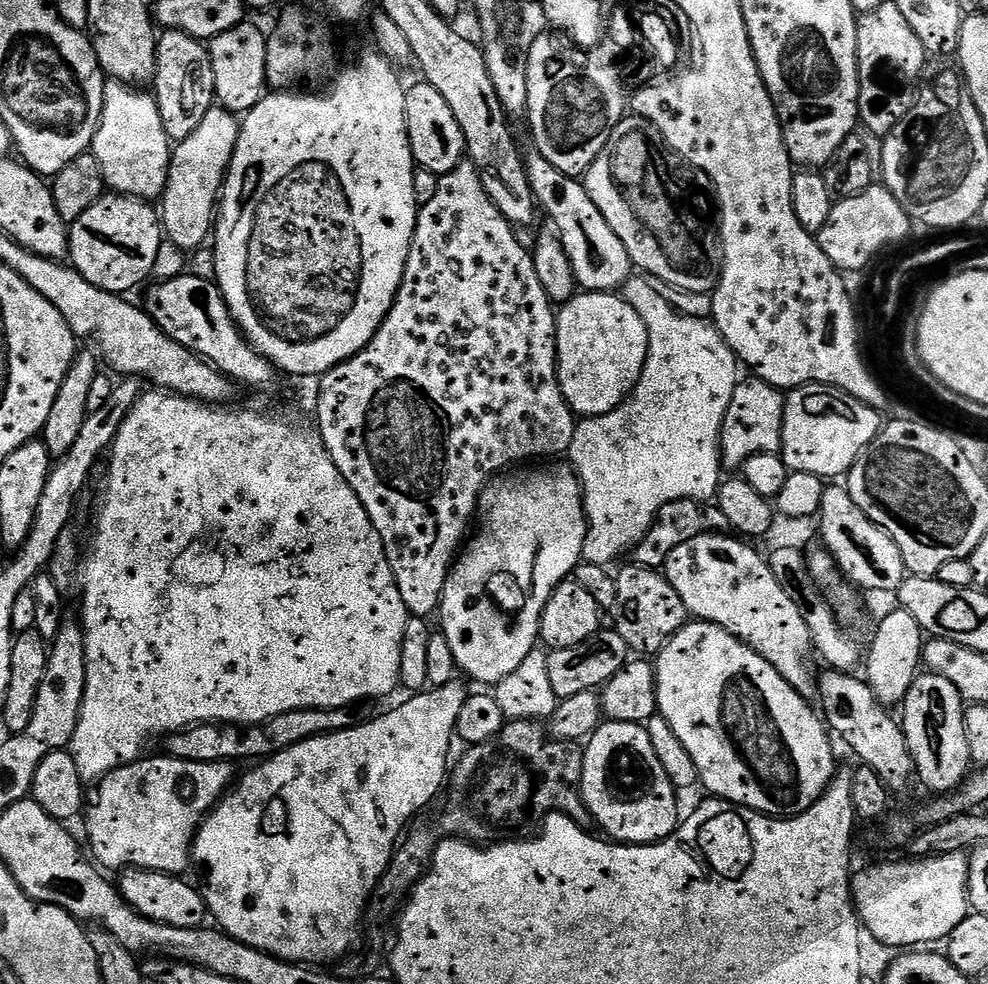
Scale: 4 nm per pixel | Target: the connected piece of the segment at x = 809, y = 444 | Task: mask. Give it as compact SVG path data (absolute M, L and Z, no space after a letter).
M803 384L787 393L779 455L789 470L821 478L843 477L874 442L882 427L881 413L830 384Z

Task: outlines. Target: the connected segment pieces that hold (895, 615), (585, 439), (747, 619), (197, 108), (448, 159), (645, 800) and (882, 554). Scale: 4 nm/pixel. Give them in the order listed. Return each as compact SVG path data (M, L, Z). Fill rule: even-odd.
M899 606L893 608L893 612L888 612L881 618L880 625L877 626L876 633L872 636L872 649L869 652L867 649L866 652L866 664L868 660L866 683L870 685L873 694L876 695L876 701L885 706L903 705L910 686L915 682L918 673L921 671L922 653L926 643L925 633L920 629L915 618L904 608Z
M633 274L628 277L622 289L624 301L630 306L634 306L634 310L638 310L638 318L642 318L642 322L648 331L648 353L646 354L646 362L642 366L642 374L638 378L632 393L617 408L610 410L610 414L590 416L581 419L577 423L572 445L569 446L567 451L570 463L575 468L576 475L580 477L580 483L584 489L584 517L588 519L588 533L584 539L583 559L590 564L608 566L611 565L611 560L618 559L627 548L628 551L635 549L636 545L643 540L644 535L651 530L652 524L656 521L658 510L662 510L662 506L679 500L703 500L708 502L720 491L722 483L722 475L720 476L720 468L722 469L720 431L722 430L722 422L726 418L726 410L730 406L730 398L734 398L734 390L738 383L738 375L736 376L738 361L735 354L730 350L728 343L720 336L715 324L707 319L704 319L705 321L699 320L696 316L683 316L659 290L661 291L647 275Z
M732 534L690 538L670 554L662 571L696 620L722 626L722 630L734 634L734 638L762 654L798 694L815 697L818 676L812 673L814 649L810 630L798 606L784 596L767 559L763 555L760 557L748 544L751 543Z
M164 30L159 33L156 41L154 95L169 141L179 142L190 138L198 122L202 122L202 118L206 118L206 114L217 103L214 66L210 62L207 47L201 41L185 32Z
M419 82L413 88L409 87L404 94L404 109L406 110L406 130L410 138L412 159L417 165L430 170L437 178L452 172L466 156L462 130L454 113L446 103L446 98L434 90L427 82Z
M608 720L588 737L584 753L584 769L580 779L580 795L588 808L588 815L601 828L609 841L617 844L657 844L676 830L676 796L678 789L666 778L658 754L654 754L654 745L644 724L631 724Z
M825 487L819 520L823 547L835 558L837 569L857 589L865 593L895 593L899 589L900 583L906 579L906 569L898 546L894 546L894 538L890 538L890 534L886 534L878 525L870 522L862 510L858 510L858 502L850 498L847 487Z

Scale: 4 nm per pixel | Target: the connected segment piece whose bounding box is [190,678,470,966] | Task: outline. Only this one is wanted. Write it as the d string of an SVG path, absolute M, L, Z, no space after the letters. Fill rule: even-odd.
M457 678L446 682L446 686L438 686L437 688L429 687L427 690L419 693L409 695L408 701L405 704L400 704L397 706L393 712L384 712L381 716L376 716L373 720L365 719L358 726L354 726L350 730L342 730L341 732L331 732L325 736L319 736L318 738L310 738L306 742L298 742L298 746L290 746L290 750L282 750L278 754L269 756L268 759L259 761L255 765L256 768L253 772L248 772L244 777L237 779L235 781L234 787L224 793L224 799L208 813L207 818L205 818L204 823L201 824L200 828L196 831L196 838L192 841L192 855L190 857L191 863L194 868L204 875L204 884L202 883L202 895L204 898L204 905L208 907L209 917L214 921L217 920L219 931L226 933L228 936L233 936L238 942L242 942L246 946L251 948L257 948L259 952L265 952L267 956L276 956L280 960L287 960L289 964L298 964L301 966L328 966L331 960L339 961L344 951L352 944L352 939L356 936L356 927L361 927L362 921L365 919L368 910L368 901L372 899L372 891L378 886L378 882L384 876L384 871L388 869L388 864L392 861L392 857L398 847L398 841L401 839L402 833L413 823L412 819L415 818L416 812L420 812L436 795L441 795L442 789L446 784L446 777L450 772L450 760L448 764L448 743L454 740L454 733L456 730L456 719L458 714L462 710L462 706L466 706L470 695L470 689L467 688L469 685L465 683L463 679Z

